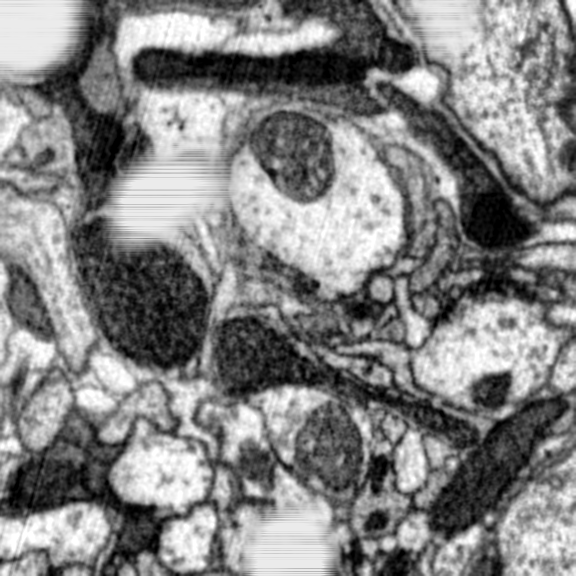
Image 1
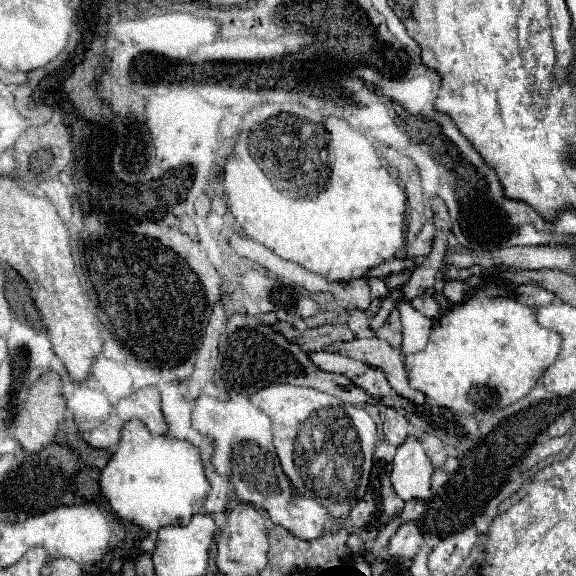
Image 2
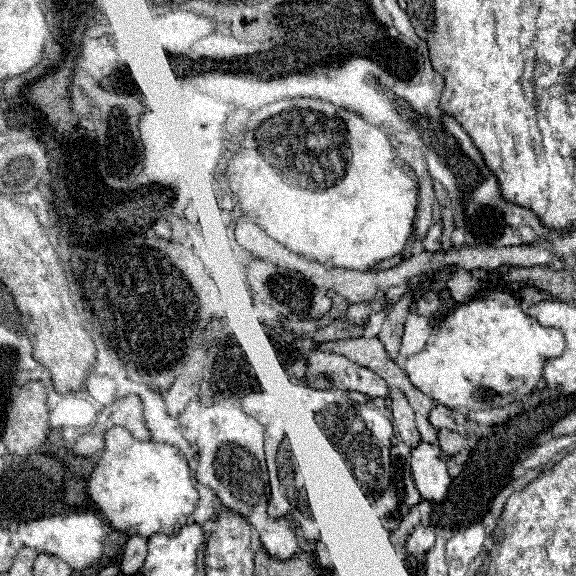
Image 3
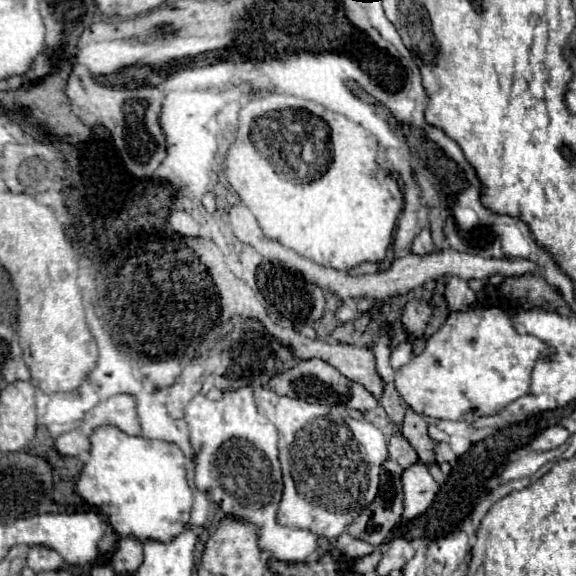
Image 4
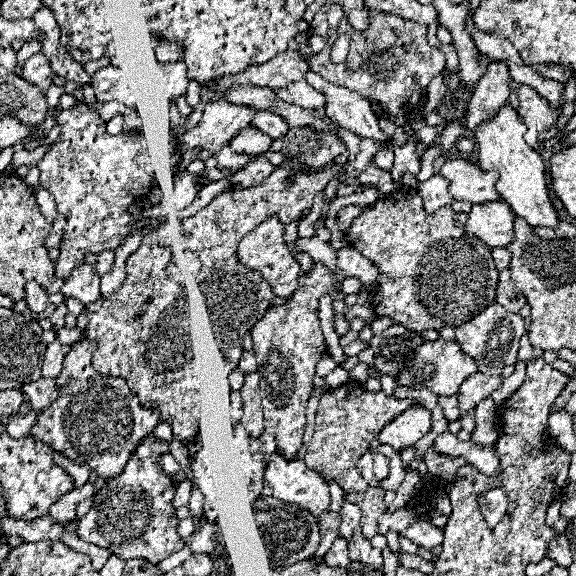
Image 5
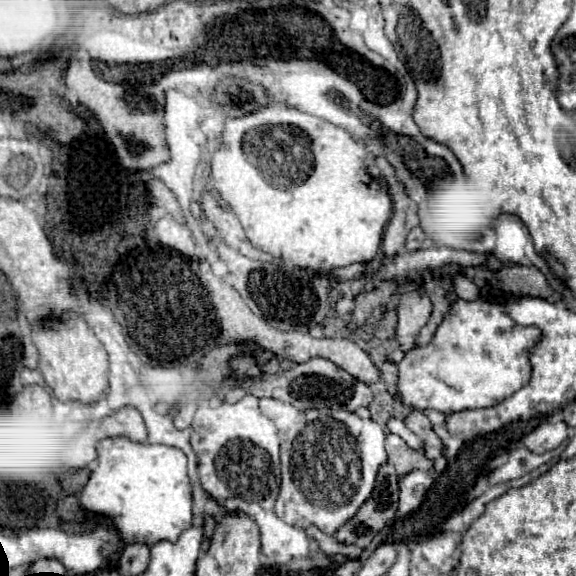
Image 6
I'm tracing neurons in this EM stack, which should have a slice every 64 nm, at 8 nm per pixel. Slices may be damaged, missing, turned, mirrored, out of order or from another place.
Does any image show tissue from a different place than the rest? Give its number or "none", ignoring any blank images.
5

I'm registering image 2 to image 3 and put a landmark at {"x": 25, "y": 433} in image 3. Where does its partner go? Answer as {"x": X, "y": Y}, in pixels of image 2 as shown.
{"x": 33, "y": 429}

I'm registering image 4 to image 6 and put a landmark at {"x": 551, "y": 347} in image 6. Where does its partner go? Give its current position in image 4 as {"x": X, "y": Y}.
{"x": 546, "y": 357}

